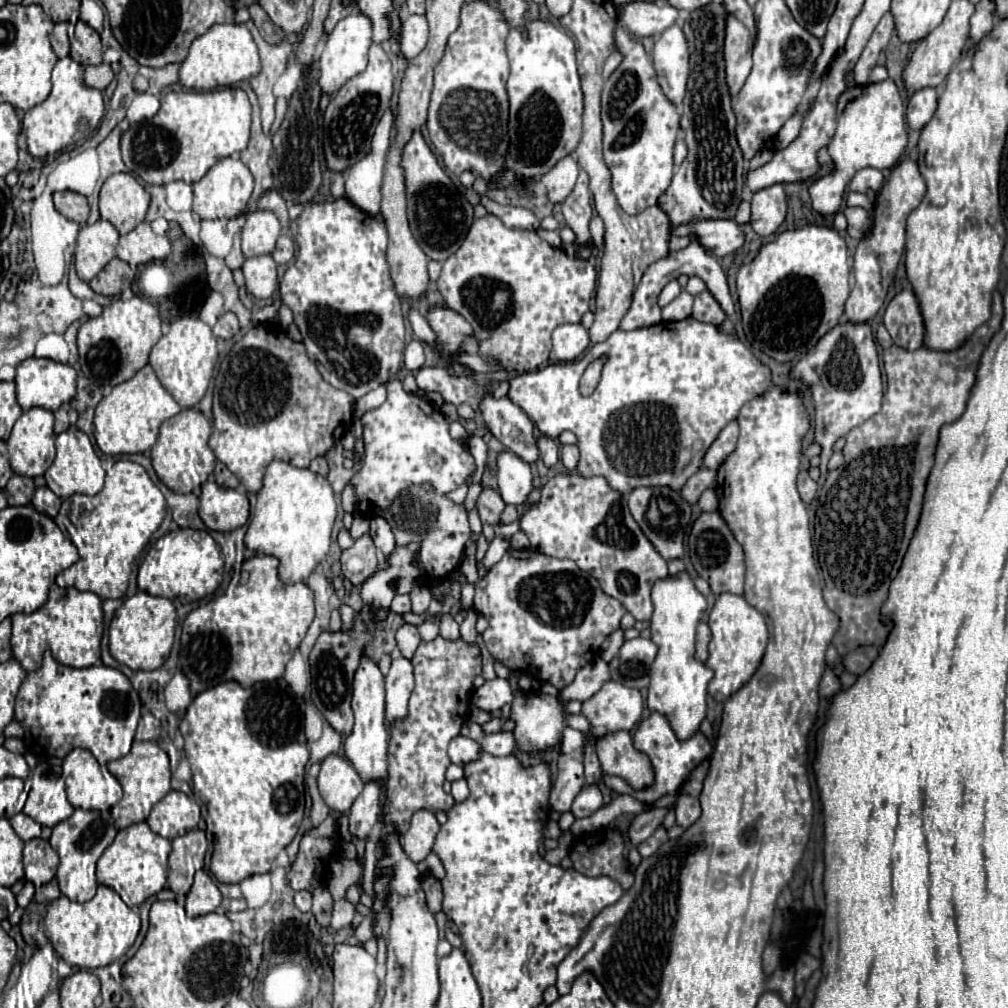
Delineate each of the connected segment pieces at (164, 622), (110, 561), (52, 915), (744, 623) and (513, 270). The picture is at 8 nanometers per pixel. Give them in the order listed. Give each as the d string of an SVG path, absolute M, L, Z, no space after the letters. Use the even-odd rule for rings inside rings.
M139 590L115 610L115 616L109 626L109 652L117 662L129 666L131 670L155 670L169 658L175 636L175 624L177 612L171 600L151 596Z
M117 460L113 468L107 470L101 492L95 496L73 494L63 500L59 512L63 514L63 524L71 542L77 546L79 560L58 574L55 583L60 588L95 592L99 598L121 598L127 590L135 556L141 554L151 534L165 518L165 498L143 466L129 460Z
M99 886L97 894L89 902L73 902L59 896L49 904L44 918L45 934L51 940L55 952L69 964L77 968L99 968L121 958L135 942L139 934L139 914L125 906L121 896L107 886Z
M729 592L717 598L709 614L709 628L713 636L709 642L709 658L705 664L715 672L713 682L709 684L709 694L717 702L725 702L741 686L745 686L761 666L769 642L769 632L767 632L765 618L753 606L749 606L743 596L729 594Z
M497 216L477 218L461 248L451 254L437 280L445 306L461 314L473 328L479 356L495 358L507 372L529 372L547 364L551 352L551 332L561 324L575 324L589 310L595 292L597 270L589 260L569 258L561 248L549 246L535 230L507 228Z

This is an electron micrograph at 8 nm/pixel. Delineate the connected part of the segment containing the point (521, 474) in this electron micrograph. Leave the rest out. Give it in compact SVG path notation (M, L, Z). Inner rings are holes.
M503 452L497 460L497 490L507 504L525 504L533 492L533 474L529 464L513 452Z

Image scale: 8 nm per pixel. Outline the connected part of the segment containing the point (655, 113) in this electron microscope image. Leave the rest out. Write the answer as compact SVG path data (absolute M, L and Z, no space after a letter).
M621 24L615 28L615 46L623 54L619 68L607 78L601 96L601 120L603 120L603 154L605 162L613 176L613 192L619 200L619 206L627 214L639 214L643 208L659 204L659 198L667 192L673 180L673 146L679 132L679 112L675 104L663 94L657 84L657 74L649 54L643 44L625 32Z

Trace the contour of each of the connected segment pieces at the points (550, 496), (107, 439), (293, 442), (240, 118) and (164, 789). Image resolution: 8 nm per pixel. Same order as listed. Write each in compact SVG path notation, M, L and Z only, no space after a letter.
M557 474L553 476L541 490L541 500L535 510L527 510L521 520L521 530L527 534L531 548L555 558L569 558L581 570L589 572L597 578L601 590L613 598L617 598L627 612L635 616L635 620L651 620L653 604L651 604L651 588L657 580L667 578L667 562L653 550L651 542L645 538L637 522L633 520L627 500L621 492L607 486L605 478L581 478L579 474Z
M147 364L131 380L115 386L111 394L103 396L103 400L95 410L95 420L93 420L95 442L105 454L111 454L111 456L147 452L157 440L161 422L169 420L179 410L181 406L161 386L153 368Z
M257 324L239 342L235 342L221 362L213 390L213 434L209 438L209 448L249 492L259 492L265 468L271 460L281 458L285 462L293 462L293 466L307 468L313 458L323 456L335 442L339 442L349 430L353 404L355 400L349 394L329 386L321 378L315 362L307 358L301 342L293 342L277 326Z
M241 88L213 92L169 92L161 98L159 112L139 124L131 124L121 136L125 166L147 184L169 184L183 180L199 182L213 160L219 162L247 148L251 128L251 104Z
M133 742L131 752L119 760L109 762L109 772L121 782L123 798L113 806L111 816L115 820L115 826L127 828L131 824L145 822L151 808L171 790L171 770L169 770L169 758L167 754L157 746L157 742Z

